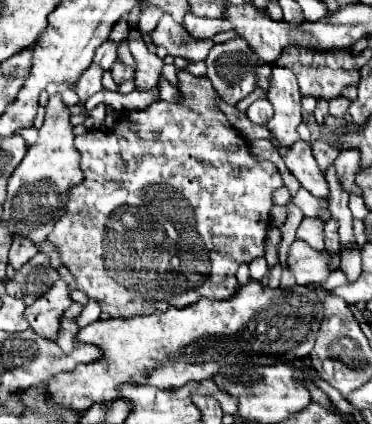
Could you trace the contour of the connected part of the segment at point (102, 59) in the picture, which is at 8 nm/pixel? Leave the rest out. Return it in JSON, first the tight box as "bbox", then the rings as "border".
{"bbox":[94,40,116,70],"border":[[[106,40],[94,54],[94,64],[98,64],[102,70],[110,70],[116,62],[116,44],[112,40]]]}

